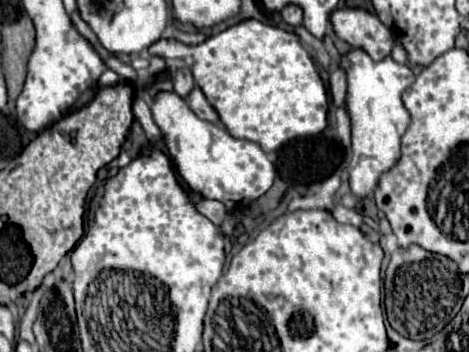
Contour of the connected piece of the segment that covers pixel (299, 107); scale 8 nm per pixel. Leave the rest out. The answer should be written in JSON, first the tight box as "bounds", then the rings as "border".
{"bounds":[149,19,329,153],"border":[[[247,19],[201,45],[189,47],[173,39],[161,39],[149,47],[149,53],[185,59],[193,69],[195,83],[215,107],[227,131],[239,139],[259,143],[265,153],[291,139],[319,135],[327,127],[329,97],[325,83],[295,33]]]}

